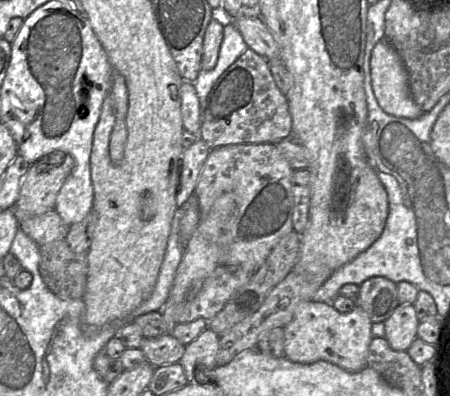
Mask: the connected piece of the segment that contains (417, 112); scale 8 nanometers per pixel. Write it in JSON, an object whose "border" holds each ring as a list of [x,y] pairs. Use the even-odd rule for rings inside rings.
{"border":[[[386,39],[378,41],[373,48],[371,79],[378,104],[387,114],[416,119],[426,113],[413,100],[407,70],[395,48]]]}

